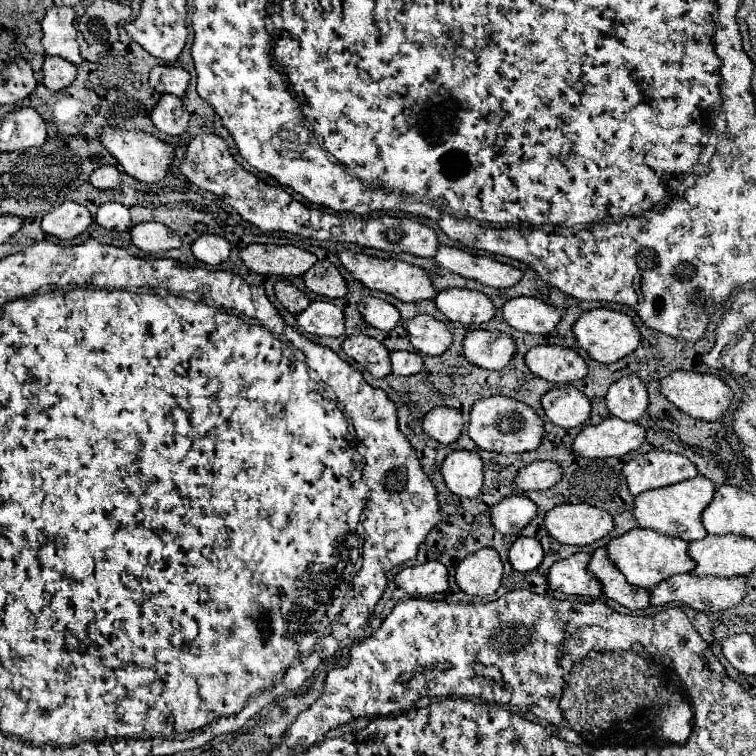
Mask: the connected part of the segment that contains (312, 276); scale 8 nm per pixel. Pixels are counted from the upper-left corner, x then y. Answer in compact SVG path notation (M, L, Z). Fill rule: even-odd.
M320 260L316 262L316 266L312 266L304 276L304 286L310 288L312 292L326 296L326 298L340 298L346 296L346 282L340 276L340 272L336 270L334 264L330 264L328 260Z

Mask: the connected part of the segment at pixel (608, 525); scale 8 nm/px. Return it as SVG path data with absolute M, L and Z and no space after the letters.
M560 504L544 516L546 532L560 544L586 546L612 532L612 516L588 504Z

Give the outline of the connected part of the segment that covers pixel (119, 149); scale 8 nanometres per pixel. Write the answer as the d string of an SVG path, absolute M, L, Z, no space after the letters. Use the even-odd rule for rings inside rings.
M104 128L104 136L102 136L102 144L106 146L106 150L118 160L118 164L124 168L126 174L130 174L132 178L152 184L162 180L170 166L172 166L172 158L174 158L174 146L158 140L152 134L146 132L128 132L128 130L116 130L116 128Z

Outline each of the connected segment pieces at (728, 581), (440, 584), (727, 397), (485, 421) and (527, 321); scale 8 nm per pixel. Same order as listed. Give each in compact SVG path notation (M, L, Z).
M680 574L680 576L670 576L670 578L658 582L648 592L650 592L650 606L682 602L700 612L720 612L720 610L740 604L740 600L746 594L746 578L744 576L740 576L740 578L708 578L708 576L696 576L696 574Z
M424 562L400 570L394 582L414 596L442 594L448 588L448 570L440 562Z
M676 370L676 372L668 374L666 378L662 378L660 380L660 392L684 414L698 418L698 420L710 420L710 422L720 420L724 410L730 408L732 398L734 398L734 392L718 376L698 374L698 372L690 372L690 370Z
M490 396L474 402L470 410L468 422L468 436L476 442L480 450L500 452L500 454L514 454L514 452L528 452L540 446L544 428L540 416L522 402L516 402L508 396Z
M528 296L508 300L502 308L502 316L512 328L528 334L548 334L560 322L556 308Z

